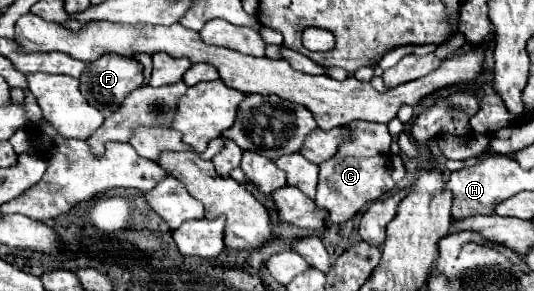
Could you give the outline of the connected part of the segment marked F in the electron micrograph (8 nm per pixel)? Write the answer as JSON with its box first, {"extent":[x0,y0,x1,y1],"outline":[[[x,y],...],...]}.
{"extent":[80,54,144,114],"outline":[[[104,54],[102,58],[98,58],[96,62],[86,64],[82,76],[80,76],[80,92],[84,94],[84,98],[96,106],[100,112],[104,114],[112,114],[118,110],[118,106],[124,102],[124,98],[140,88],[144,82],[142,76],[142,64],[134,58],[124,58],[118,54]]]}

